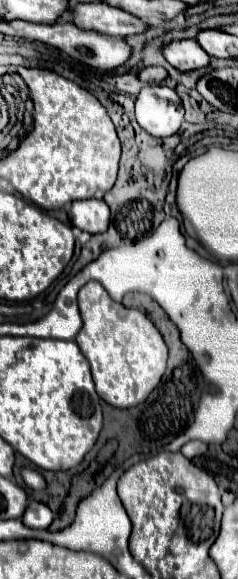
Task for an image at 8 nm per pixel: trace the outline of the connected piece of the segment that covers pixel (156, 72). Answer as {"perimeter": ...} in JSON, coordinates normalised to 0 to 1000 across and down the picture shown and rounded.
{"perimeter":[[[622,114],[588,124],[597,142],[655,142],[664,145],[664,142],[689,142],[697,135],[706,135],[706,124],[681,114]]]}

